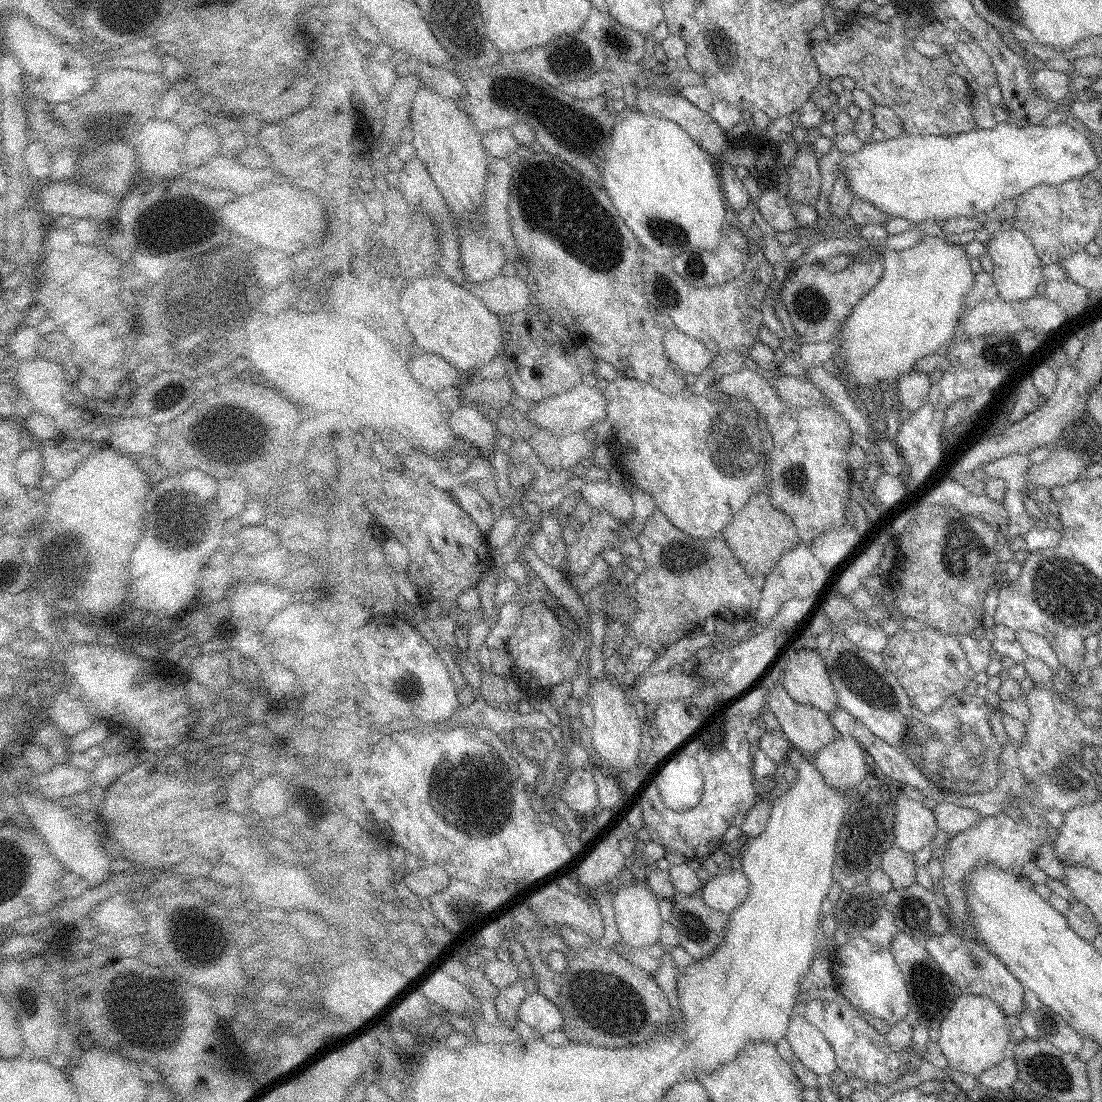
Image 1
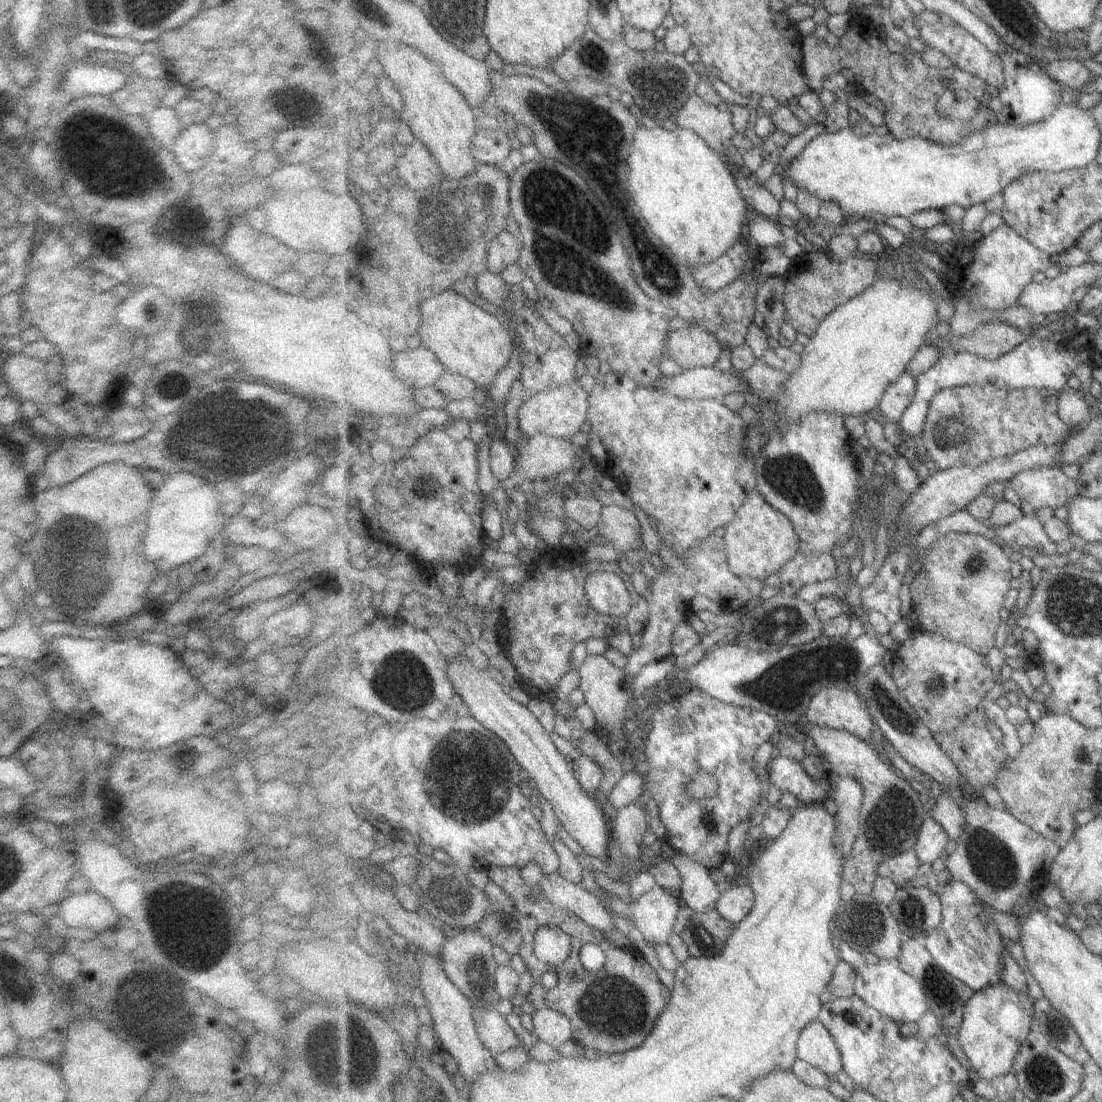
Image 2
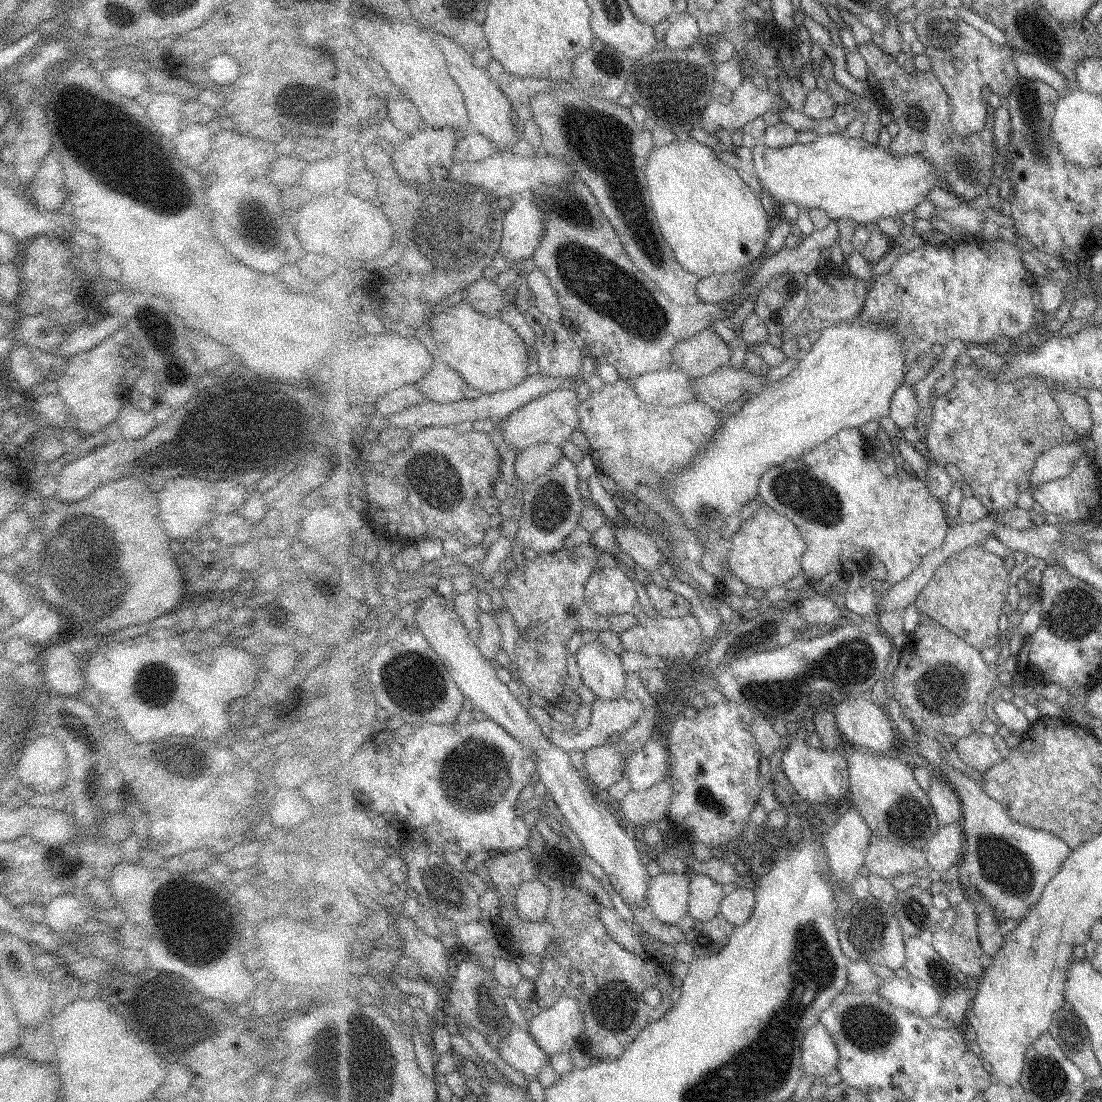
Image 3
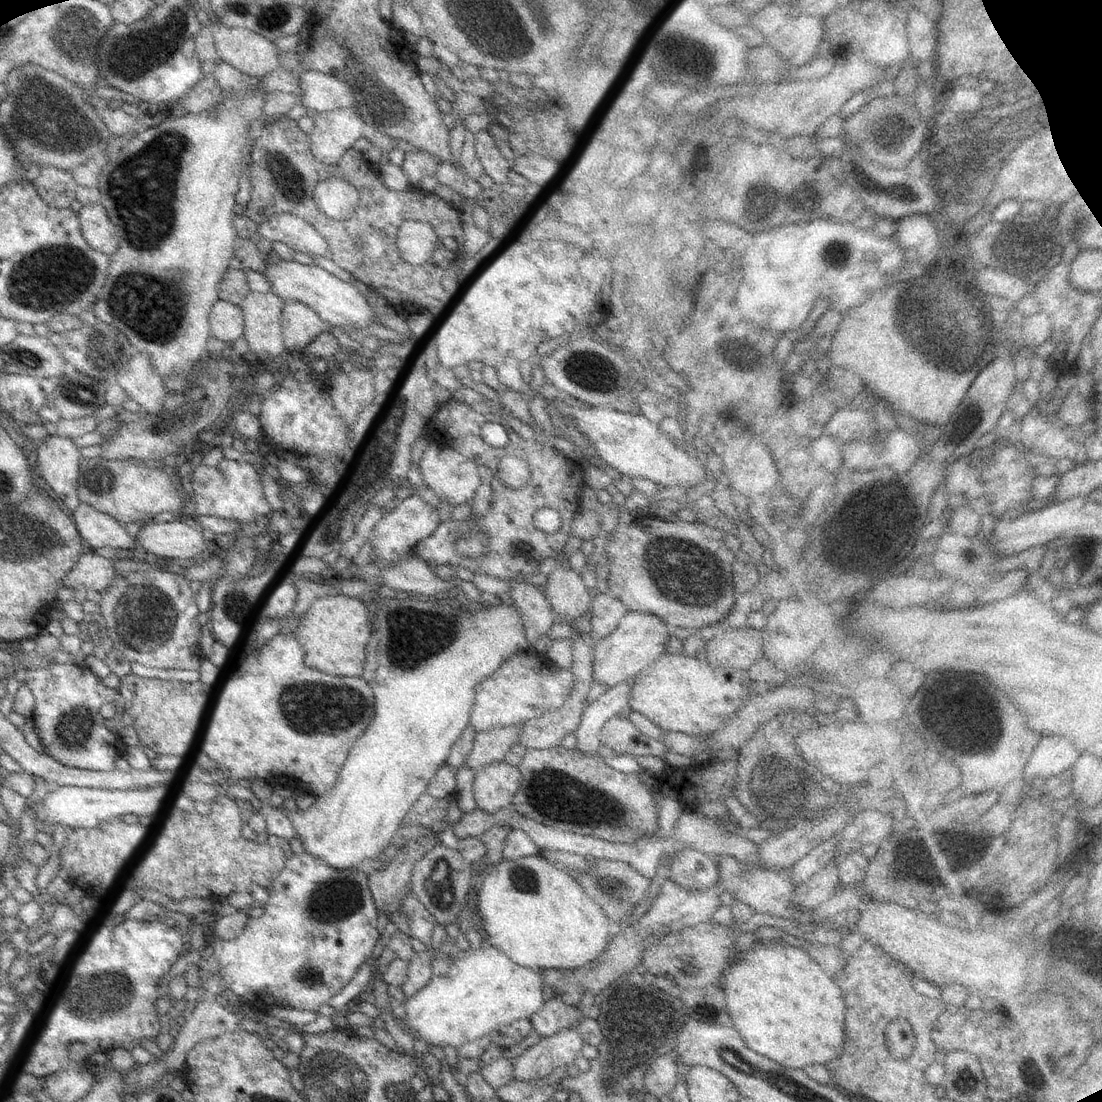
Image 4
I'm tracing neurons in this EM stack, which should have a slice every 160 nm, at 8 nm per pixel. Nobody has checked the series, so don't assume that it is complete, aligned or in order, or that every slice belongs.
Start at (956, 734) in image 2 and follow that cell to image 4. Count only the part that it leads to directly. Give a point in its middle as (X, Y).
(92, 571)

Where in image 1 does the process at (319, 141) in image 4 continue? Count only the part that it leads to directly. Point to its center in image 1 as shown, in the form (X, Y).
(540, 1014)

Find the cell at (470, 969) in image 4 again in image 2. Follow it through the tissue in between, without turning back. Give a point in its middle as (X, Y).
(866, 175)

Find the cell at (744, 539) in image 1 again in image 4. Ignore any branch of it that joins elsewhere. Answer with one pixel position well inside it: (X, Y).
(332, 633)

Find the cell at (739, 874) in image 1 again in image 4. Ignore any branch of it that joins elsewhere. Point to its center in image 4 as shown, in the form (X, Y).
(224, 321)

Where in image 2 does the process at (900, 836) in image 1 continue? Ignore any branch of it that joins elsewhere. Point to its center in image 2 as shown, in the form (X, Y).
(932, 844)

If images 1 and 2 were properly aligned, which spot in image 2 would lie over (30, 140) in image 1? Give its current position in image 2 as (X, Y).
(29, 139)

